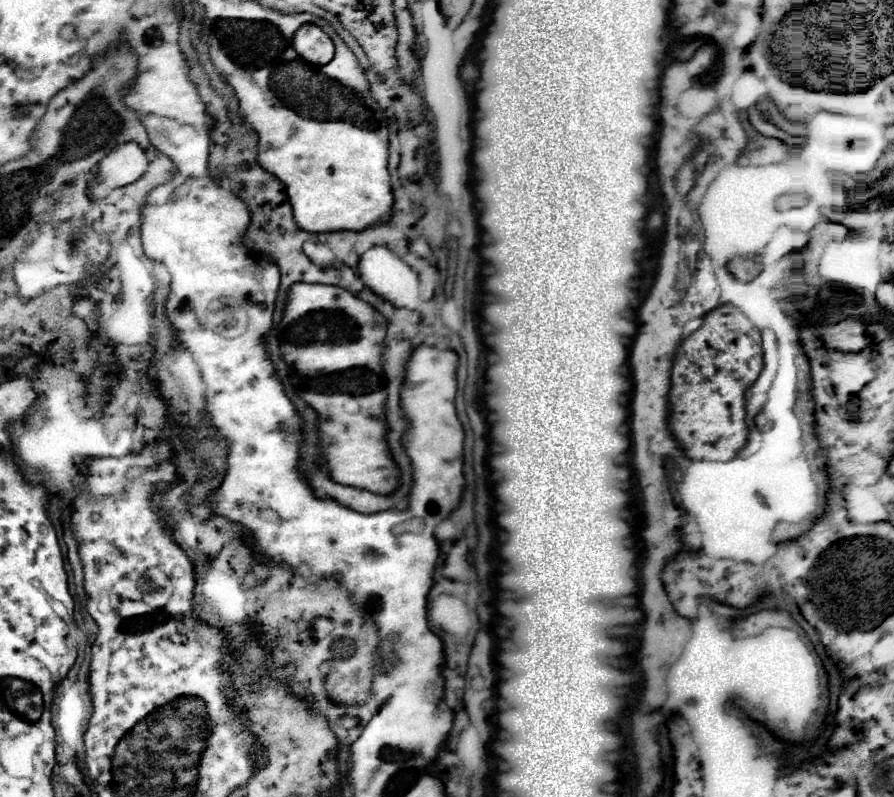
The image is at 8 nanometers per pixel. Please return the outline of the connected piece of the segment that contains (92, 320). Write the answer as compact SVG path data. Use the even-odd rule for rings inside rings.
M76 295L74 299L76 299L76 305L74 305L76 315L80 315L80 317L86 321L88 327L98 327L98 325L96 325L96 315L94 315L94 305L92 305L92 301L86 299L86 297L82 297L82 295Z

